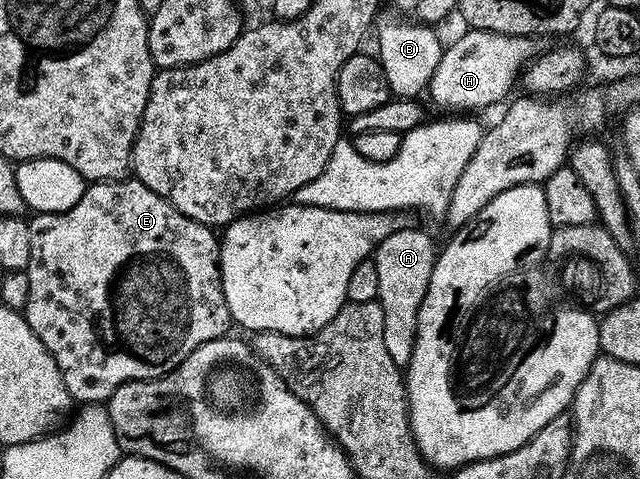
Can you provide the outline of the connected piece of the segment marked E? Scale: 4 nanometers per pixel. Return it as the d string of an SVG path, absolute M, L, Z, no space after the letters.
M125 177L106 179L103 183L89 182L78 205L58 213L36 213L31 218L28 223L30 261L27 270L30 293L22 314L30 329L34 329L38 341L42 341L42 345L46 345L46 349L54 357L62 373L62 381L77 404L100 405L112 396L118 385L135 379L158 379L161 375L169 375L183 359L194 353L194 349L198 349L198 345L206 345L206 341L222 339L229 334L230 316L220 284L220 248L213 228L205 227L204 224L186 217L178 209L174 209L174 205L158 197L158 193L142 185L139 179Z

